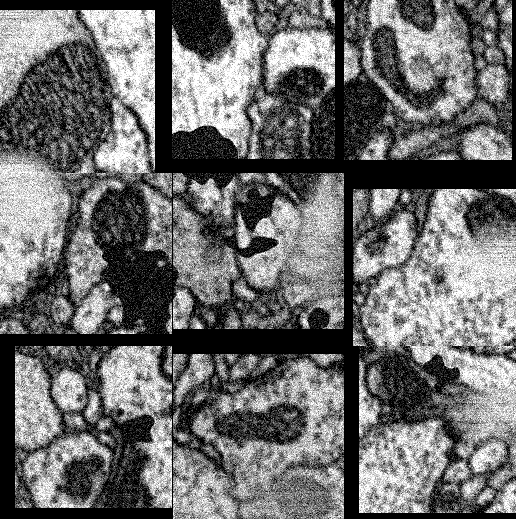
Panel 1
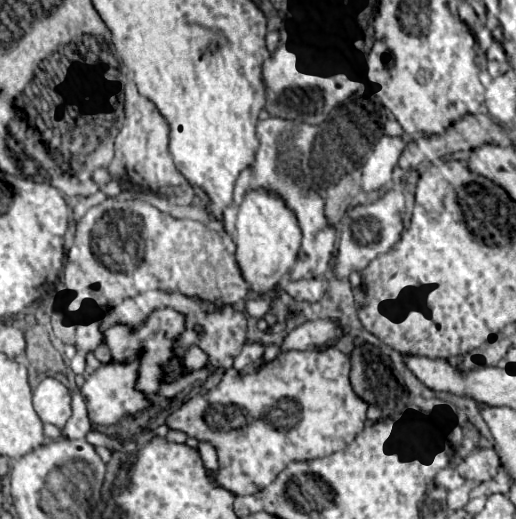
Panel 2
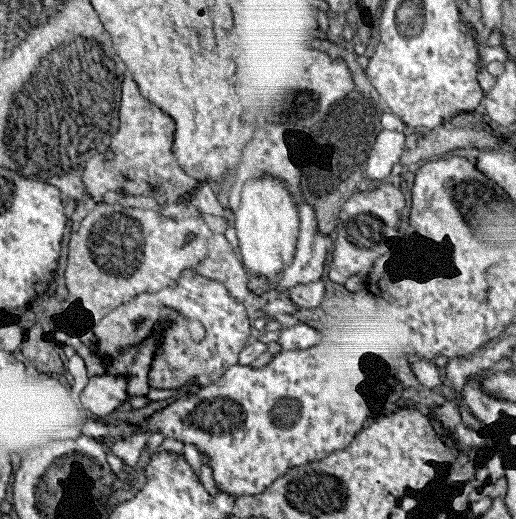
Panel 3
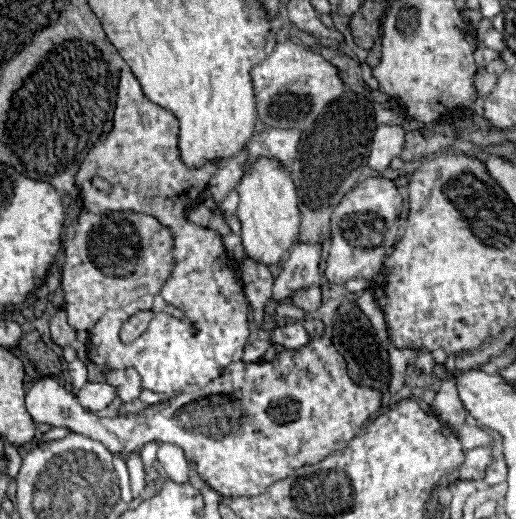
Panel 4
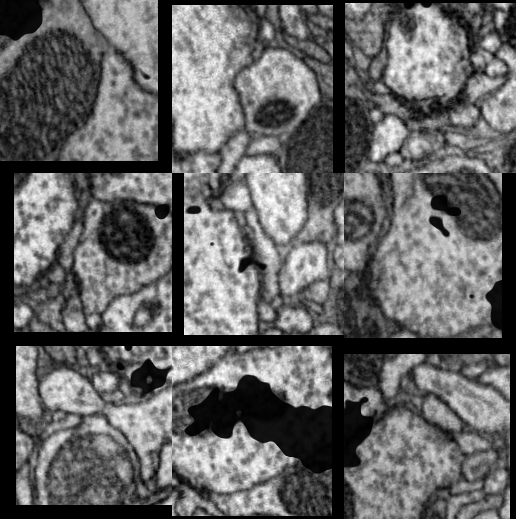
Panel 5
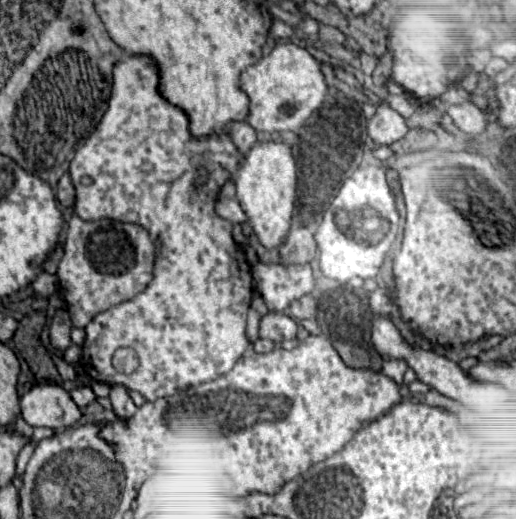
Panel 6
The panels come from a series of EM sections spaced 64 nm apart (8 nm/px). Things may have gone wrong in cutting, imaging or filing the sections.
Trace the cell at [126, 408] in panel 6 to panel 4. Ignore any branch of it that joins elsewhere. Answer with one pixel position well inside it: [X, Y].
[128, 385]

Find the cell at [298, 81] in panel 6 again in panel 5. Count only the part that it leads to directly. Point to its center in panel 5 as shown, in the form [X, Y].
[278, 91]

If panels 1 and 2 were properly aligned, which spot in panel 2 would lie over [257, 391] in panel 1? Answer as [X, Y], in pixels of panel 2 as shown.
[256, 384]

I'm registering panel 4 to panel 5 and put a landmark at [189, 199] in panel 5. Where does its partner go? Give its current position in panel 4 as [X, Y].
[178, 210]

